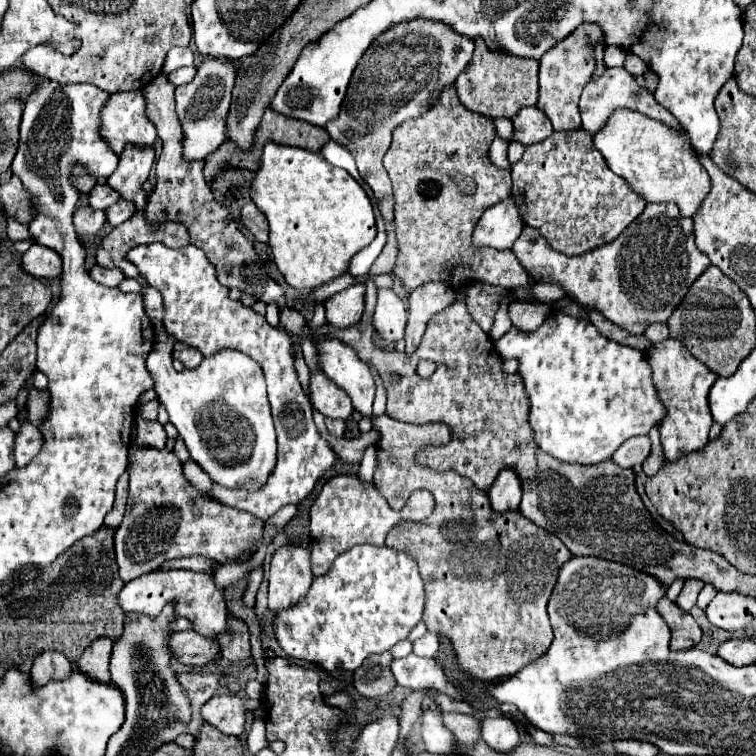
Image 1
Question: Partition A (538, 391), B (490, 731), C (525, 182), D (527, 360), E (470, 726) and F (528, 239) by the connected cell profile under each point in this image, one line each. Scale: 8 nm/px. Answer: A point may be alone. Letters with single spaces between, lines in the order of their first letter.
A D
B
C
E
F

